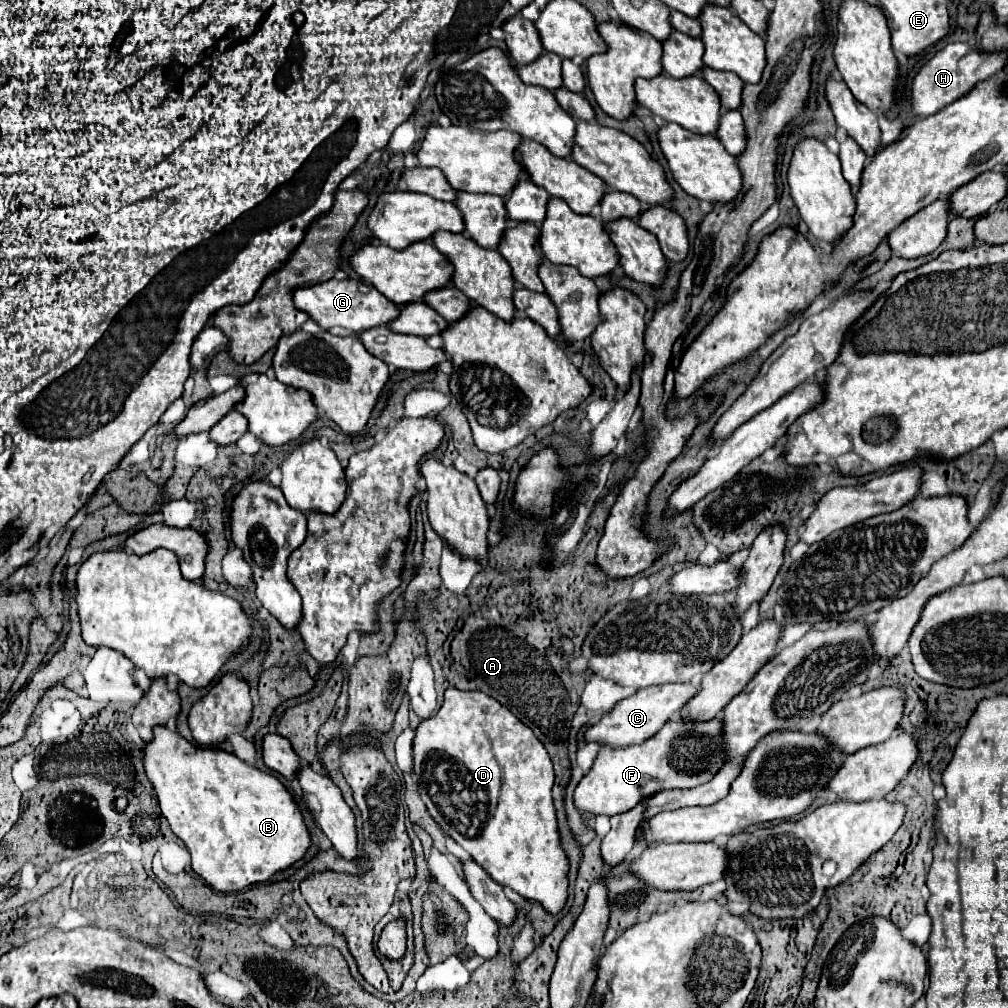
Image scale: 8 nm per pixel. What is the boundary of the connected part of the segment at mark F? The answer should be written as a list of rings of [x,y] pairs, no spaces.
[[[670,719],[656,735],[646,739],[646,743],[622,747],[618,751],[602,747],[594,759],[592,769],[574,789],[574,805],[576,809],[592,815],[618,815],[632,809],[646,795],[674,787],[690,789],[702,785],[710,781],[724,763],[726,753],[722,749],[720,719],[706,723]]]

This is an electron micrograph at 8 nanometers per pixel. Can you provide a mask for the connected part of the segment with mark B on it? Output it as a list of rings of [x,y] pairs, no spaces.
[[[166,677],[152,679],[150,689],[142,695],[138,705],[134,707],[132,723],[138,729],[140,737],[148,741],[144,747],[144,771],[150,783],[154,785],[162,815],[168,819],[172,831],[184,841],[184,845],[192,855],[192,869],[214,891],[230,893],[240,891],[252,883],[268,881],[280,869],[286,869],[298,859],[302,859],[310,845],[310,835],[304,825],[302,813],[294,803],[292,795],[286,791],[286,787],[274,775],[260,771],[252,765],[246,765],[234,753],[228,753],[224,749],[200,747],[184,739],[178,731],[170,731],[166,723],[170,717],[176,717],[178,711],[180,711],[180,697],[176,691],[168,689]]]

